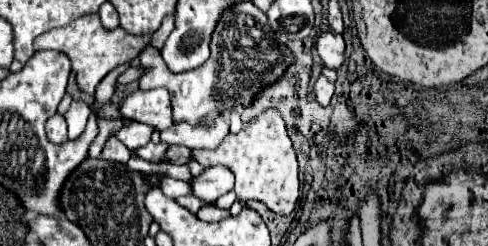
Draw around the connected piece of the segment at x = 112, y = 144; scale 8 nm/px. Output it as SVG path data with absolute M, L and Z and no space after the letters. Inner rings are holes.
M112 136L112 138L106 142L106 146L104 146L100 158L110 160L110 162L114 160L114 162L122 162L122 164L126 164L128 158L130 158L130 150L128 150L128 148L118 140L118 138Z

